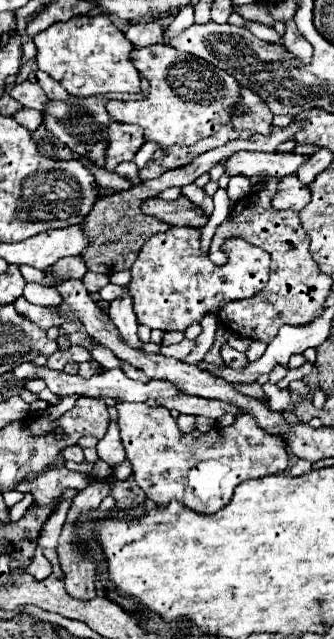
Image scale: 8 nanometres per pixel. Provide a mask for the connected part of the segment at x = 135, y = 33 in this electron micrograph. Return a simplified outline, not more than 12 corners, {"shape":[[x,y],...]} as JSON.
{"shape":[[156,22],[130,24],[124,36],[134,48],[158,44],[164,28]]}

